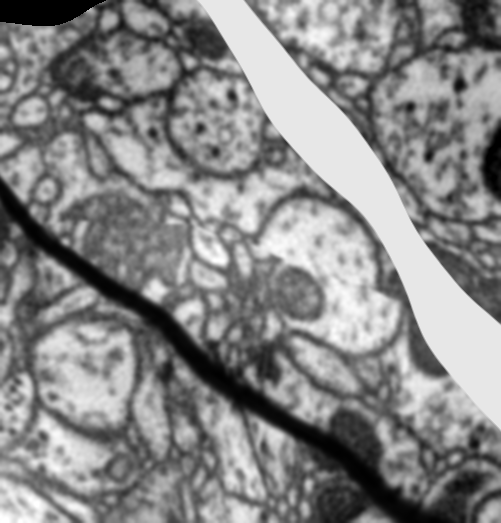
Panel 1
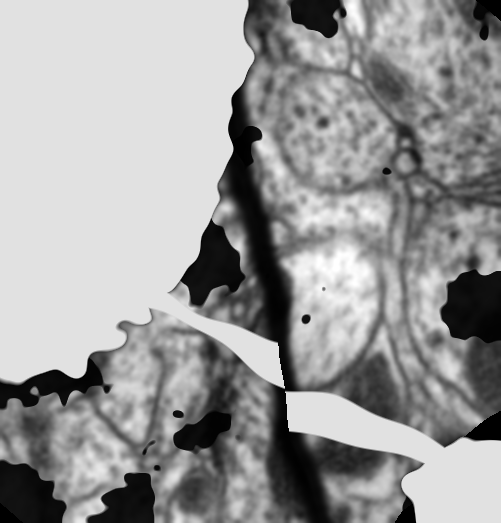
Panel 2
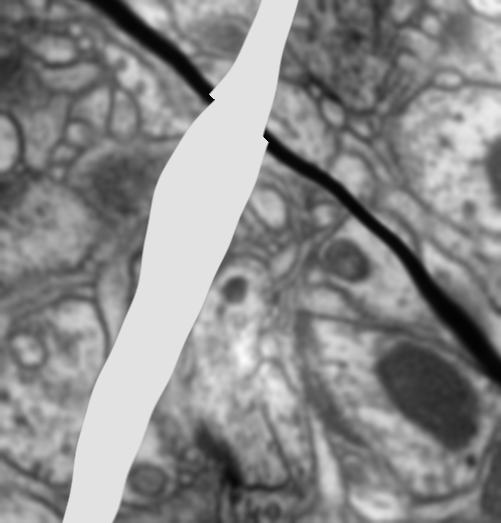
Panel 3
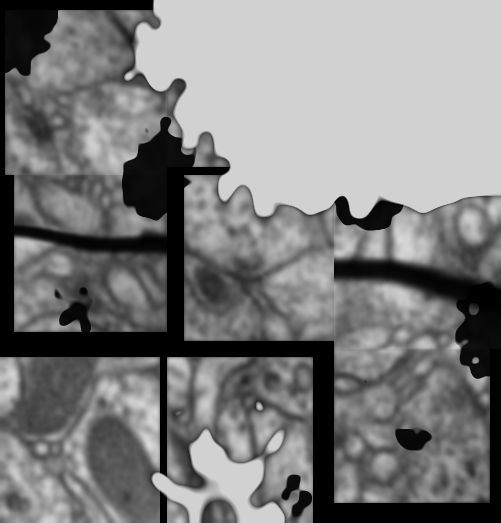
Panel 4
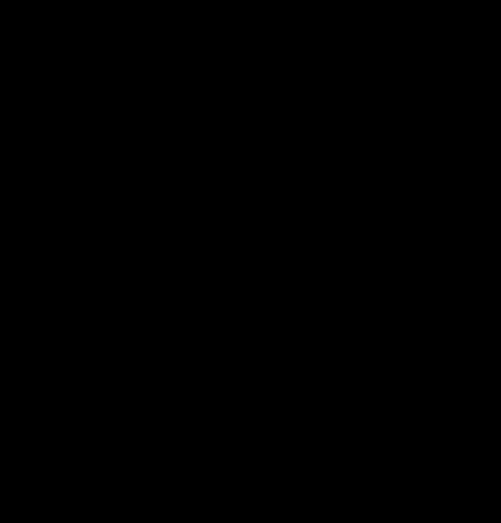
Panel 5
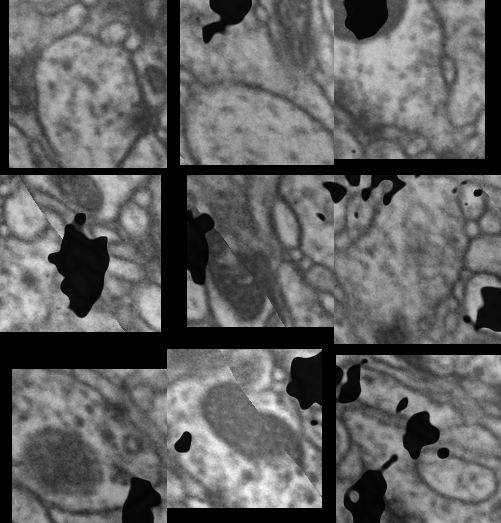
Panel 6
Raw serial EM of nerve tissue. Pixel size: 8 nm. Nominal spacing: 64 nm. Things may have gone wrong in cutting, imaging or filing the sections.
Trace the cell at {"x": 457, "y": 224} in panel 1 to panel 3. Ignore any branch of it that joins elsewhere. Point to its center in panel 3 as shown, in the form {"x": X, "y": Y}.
{"x": 449, "y": 239}

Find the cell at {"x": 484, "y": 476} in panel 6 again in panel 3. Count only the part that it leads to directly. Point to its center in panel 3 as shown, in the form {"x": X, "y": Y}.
{"x": 287, "y": 415}

